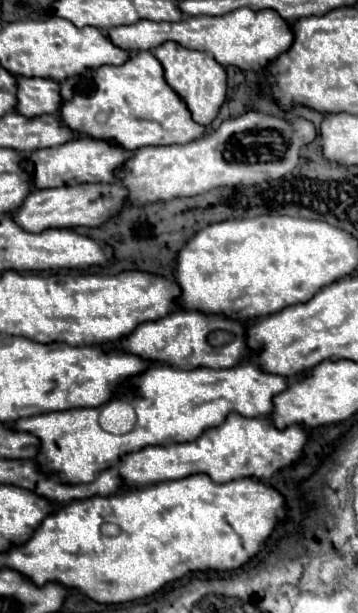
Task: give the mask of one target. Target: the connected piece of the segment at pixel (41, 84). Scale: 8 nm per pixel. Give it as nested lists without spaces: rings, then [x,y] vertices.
[[[18,77],[16,85],[18,85],[16,113],[24,117],[38,117],[38,115],[54,115],[58,111],[60,87],[56,81]]]

